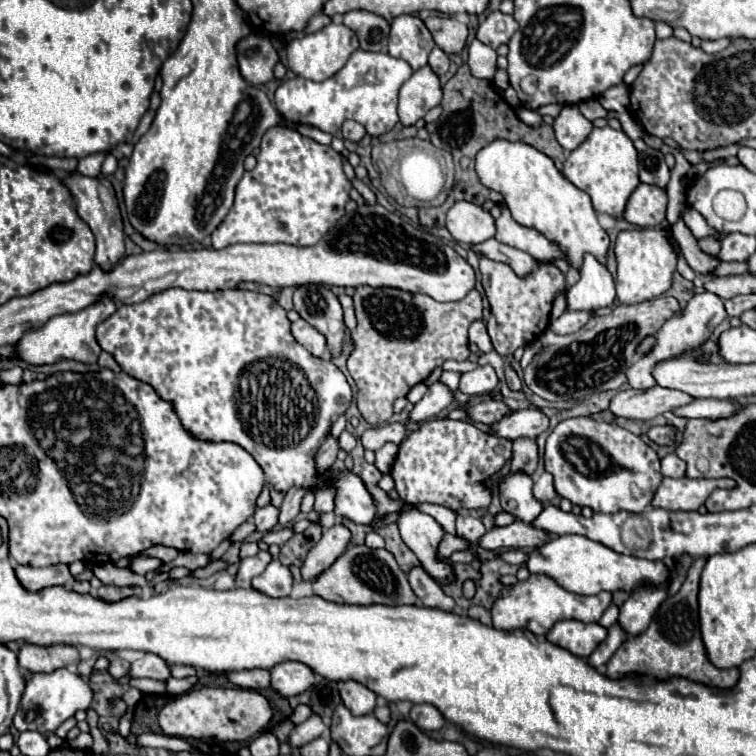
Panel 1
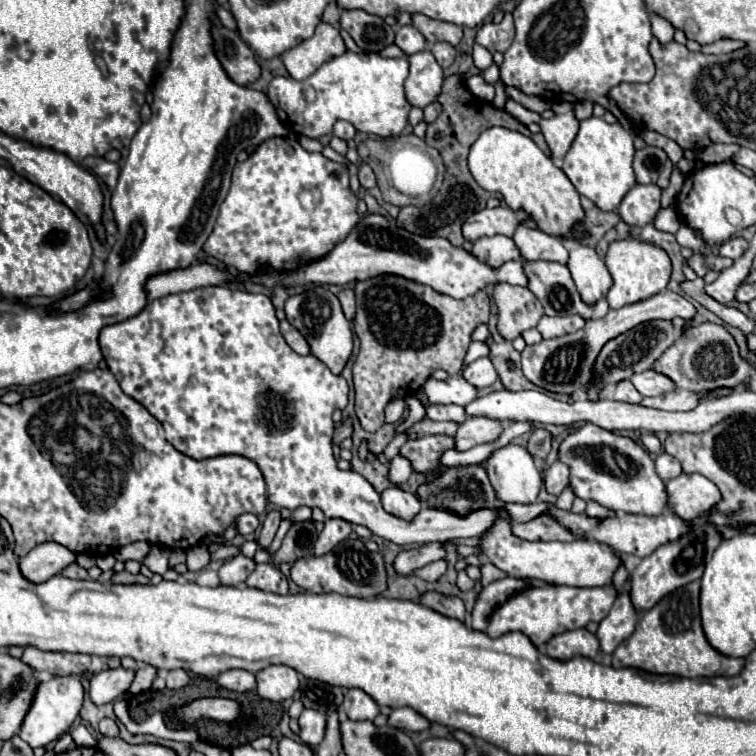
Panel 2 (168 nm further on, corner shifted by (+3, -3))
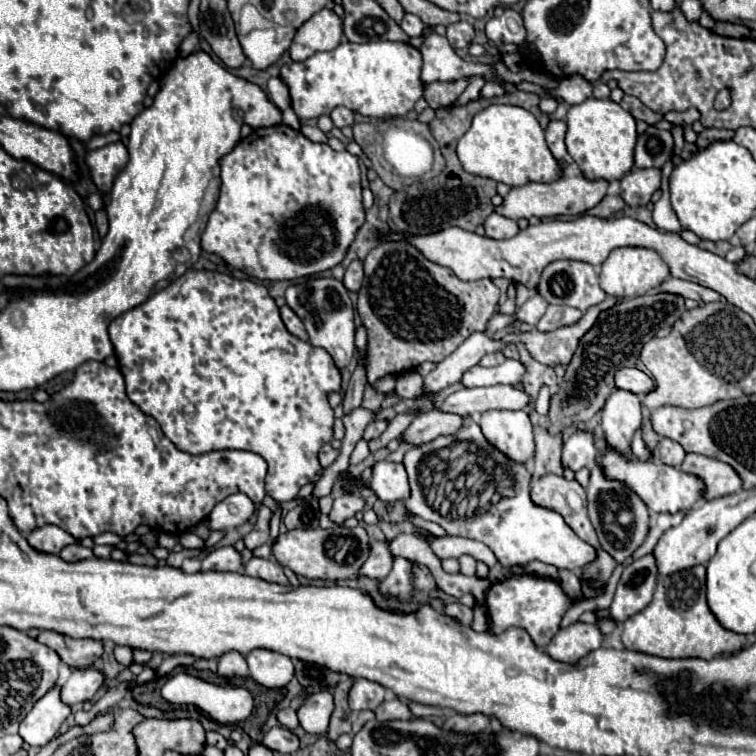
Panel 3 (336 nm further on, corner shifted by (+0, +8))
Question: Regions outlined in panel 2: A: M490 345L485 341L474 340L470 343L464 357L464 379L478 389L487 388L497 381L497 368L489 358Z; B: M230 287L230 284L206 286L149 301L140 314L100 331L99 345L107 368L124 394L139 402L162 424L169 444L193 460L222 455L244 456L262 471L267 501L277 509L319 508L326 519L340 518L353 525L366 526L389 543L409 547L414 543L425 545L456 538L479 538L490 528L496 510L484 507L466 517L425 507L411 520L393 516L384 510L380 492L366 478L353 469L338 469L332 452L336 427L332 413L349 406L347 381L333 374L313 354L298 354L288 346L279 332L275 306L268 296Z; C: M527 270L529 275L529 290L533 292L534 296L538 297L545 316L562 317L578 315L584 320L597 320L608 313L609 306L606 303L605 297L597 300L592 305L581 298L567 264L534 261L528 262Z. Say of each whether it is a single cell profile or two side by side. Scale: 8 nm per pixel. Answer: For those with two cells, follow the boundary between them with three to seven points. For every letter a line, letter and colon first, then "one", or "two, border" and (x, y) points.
A: two, border (488, 357), (478, 357), (463, 368)
B: one
C: one

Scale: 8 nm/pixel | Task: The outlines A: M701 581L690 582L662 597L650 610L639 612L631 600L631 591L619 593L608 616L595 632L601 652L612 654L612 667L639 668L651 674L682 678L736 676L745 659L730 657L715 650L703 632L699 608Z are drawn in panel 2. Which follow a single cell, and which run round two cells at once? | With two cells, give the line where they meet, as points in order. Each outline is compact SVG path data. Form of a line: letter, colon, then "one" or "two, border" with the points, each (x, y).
A: two, border (640, 612), (633, 631), (610, 653)

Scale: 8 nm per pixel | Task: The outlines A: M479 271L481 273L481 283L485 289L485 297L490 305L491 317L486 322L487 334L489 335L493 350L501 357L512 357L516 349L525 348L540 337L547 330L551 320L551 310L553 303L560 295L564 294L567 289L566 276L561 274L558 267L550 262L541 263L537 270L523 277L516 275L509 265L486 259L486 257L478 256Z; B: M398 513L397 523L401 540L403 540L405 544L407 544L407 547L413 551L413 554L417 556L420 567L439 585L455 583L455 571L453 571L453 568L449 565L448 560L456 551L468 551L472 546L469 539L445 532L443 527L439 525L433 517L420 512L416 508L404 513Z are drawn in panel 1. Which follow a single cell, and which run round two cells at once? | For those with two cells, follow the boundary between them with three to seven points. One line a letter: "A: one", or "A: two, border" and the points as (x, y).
A: one
B: two, border (445, 532), (438, 544), (437, 554), (447, 560)

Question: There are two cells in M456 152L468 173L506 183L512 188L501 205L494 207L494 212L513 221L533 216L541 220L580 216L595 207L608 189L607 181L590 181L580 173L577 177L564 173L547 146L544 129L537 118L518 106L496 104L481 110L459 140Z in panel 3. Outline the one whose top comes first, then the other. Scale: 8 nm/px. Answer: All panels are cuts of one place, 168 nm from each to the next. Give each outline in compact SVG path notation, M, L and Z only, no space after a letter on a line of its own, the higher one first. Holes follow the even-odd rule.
M496 104L490 105L475 115L469 131L461 137L456 147L457 156L468 173L494 179L495 182L506 183L511 188L521 187L527 183L557 181L564 177L564 171L559 166L549 146L547 146L544 129L531 112L518 106Z
M565 173L557 181L527 183L521 187L515 187L509 190L509 193L503 197L501 205L494 207L494 212L507 217L513 221L519 221L521 218L530 219L530 217L539 217L541 220L556 219L559 216L571 218L584 214L584 211L595 207L606 195L608 182L602 180L590 181L583 174L577 173L577 177L569 177Z

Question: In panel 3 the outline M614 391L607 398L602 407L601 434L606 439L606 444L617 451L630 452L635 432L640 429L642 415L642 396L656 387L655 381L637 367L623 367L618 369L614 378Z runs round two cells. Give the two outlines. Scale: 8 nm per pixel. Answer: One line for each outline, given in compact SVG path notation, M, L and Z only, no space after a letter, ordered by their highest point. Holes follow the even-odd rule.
M637 367L618 369L614 384L616 388L626 389L626 392L637 393L638 396L644 396L656 387L655 381Z
M614 388L602 407L601 434L617 451L630 452L635 432L640 429L642 396Z

